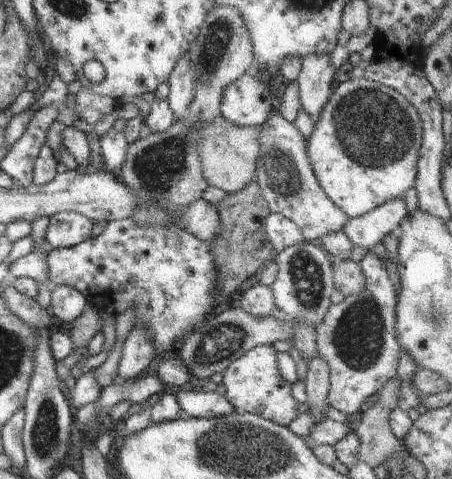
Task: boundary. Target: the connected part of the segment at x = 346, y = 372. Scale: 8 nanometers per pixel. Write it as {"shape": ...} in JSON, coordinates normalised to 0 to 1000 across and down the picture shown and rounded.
{"shape":[[[816,524],[808,539],[794,547],[808,578],[808,601],[790,614],[763,618],[759,630],[735,635],[717,656],[712,670],[699,678],[699,720],[710,747],[728,762],[730,812],[726,841],[730,850],[763,862],[781,879],[808,852],[805,841],[827,823],[838,823],[863,793],[878,787],[881,752],[885,749],[885,722],[874,701],[874,649],[881,637],[881,616],[850,545]]]}

